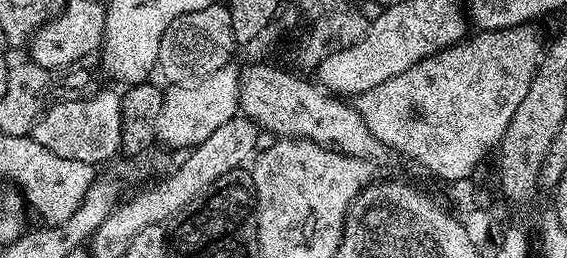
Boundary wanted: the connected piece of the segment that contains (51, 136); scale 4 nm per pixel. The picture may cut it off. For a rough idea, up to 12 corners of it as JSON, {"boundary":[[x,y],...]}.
{"boundary":[[62,97],[32,137],[56,157],[106,163],[122,150],[122,97]]}

